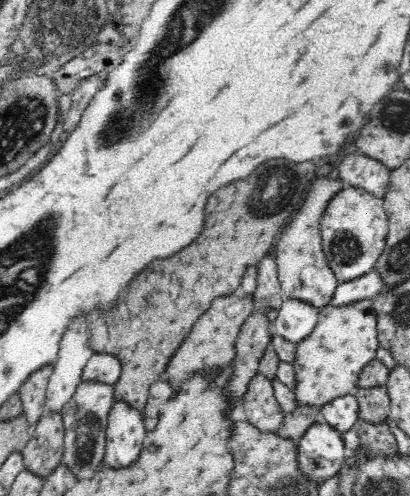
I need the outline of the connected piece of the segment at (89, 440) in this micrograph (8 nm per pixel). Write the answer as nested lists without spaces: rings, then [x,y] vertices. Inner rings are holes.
[[[84,379],[72,398],[62,407],[64,452],[62,461],[72,469],[76,479],[89,479],[102,466],[105,455],[105,430],[110,409],[115,403],[114,386]]]

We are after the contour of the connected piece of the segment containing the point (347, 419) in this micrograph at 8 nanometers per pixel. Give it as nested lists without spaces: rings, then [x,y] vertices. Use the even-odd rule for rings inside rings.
[[[353,394],[339,396],[323,404],[320,412],[321,421],[330,424],[340,433],[348,432],[360,420],[358,401]]]

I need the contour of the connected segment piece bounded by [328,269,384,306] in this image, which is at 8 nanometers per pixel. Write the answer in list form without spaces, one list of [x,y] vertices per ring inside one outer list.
[[[372,269],[354,280],[339,283],[328,305],[342,306],[354,301],[373,299],[382,292],[382,288],[384,288],[382,275],[376,269]]]

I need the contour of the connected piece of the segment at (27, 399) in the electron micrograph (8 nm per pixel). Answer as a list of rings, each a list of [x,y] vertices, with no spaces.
[[[44,365],[38,370],[35,370],[22,383],[18,392],[22,399],[23,412],[32,427],[34,427],[46,412],[46,391],[52,369],[52,365]]]

